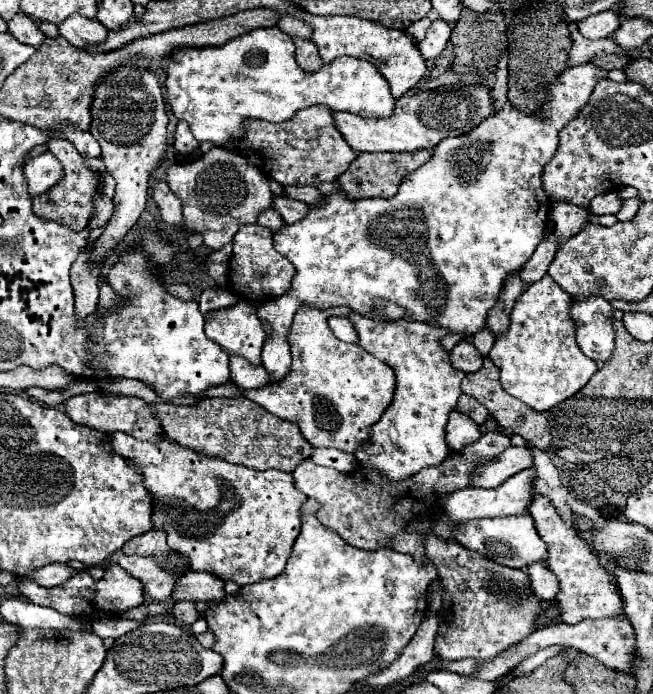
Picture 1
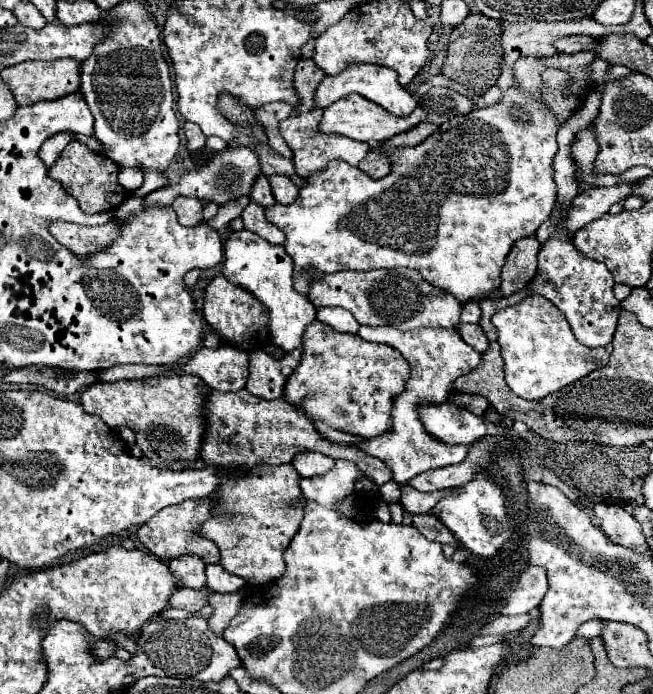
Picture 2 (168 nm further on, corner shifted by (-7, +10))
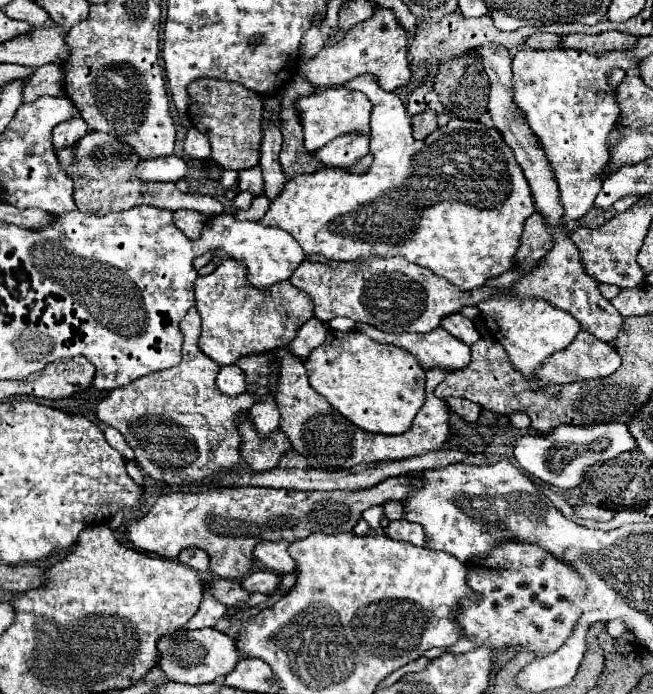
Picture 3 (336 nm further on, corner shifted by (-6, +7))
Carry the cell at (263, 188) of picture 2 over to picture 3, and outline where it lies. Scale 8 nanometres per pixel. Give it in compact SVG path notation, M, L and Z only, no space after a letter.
M252 167L252 169L244 169L240 173L240 183L238 183L240 191L248 191L254 193L256 197L264 193L264 181L262 181L262 171L260 167Z

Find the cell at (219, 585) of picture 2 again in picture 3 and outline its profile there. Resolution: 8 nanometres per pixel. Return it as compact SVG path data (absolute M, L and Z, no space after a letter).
M256 571L256 573L252 573L240 581L242 589L246 589L248 593L254 593L254 591L272 593L272 591L276 591L278 583L280 583L280 577L270 573L270 571Z

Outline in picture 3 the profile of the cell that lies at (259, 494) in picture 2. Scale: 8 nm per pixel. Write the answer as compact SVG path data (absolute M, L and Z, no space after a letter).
M260 541L254 547L254 561L278 575L288 575L294 571L294 561L288 555L288 541Z

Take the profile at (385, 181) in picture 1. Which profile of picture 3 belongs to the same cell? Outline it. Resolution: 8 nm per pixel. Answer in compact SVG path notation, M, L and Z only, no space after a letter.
M424 111L424 113L412 117L412 135L414 135L414 139L426 139L436 127L438 125L436 125L436 113L434 111Z

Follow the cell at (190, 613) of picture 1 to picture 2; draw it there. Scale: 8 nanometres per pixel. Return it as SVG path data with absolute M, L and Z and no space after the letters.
M183 554L179 558L171 558L169 566L173 574L179 574L179 580L185 588L199 588L205 584L205 562L195 554Z

